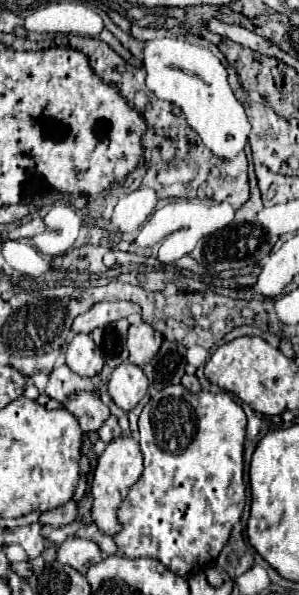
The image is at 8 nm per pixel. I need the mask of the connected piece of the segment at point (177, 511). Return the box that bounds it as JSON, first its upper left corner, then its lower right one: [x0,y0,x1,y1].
[113,384,247,578]

